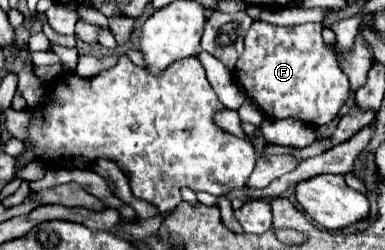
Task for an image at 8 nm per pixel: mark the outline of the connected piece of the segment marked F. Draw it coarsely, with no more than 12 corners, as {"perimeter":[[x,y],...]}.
{"perimeter":[[254,21],[236,79],[268,117],[330,123],[348,77],[320,23]]}

